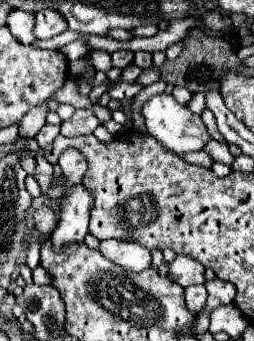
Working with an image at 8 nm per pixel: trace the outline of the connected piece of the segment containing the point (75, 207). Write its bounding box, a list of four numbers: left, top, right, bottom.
[51,184,93,248]

